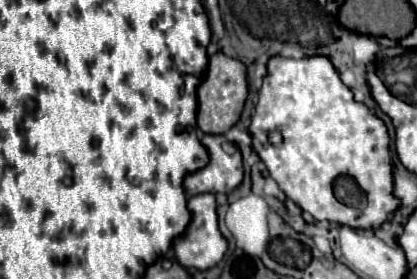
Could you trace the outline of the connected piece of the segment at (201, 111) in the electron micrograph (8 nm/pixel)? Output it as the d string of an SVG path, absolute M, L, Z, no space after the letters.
M218 51L216 55L210 57L208 73L202 85L198 87L198 127L204 133L226 133L240 119L246 97L248 97L246 65Z

